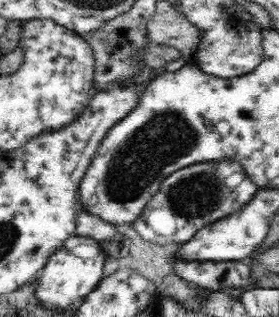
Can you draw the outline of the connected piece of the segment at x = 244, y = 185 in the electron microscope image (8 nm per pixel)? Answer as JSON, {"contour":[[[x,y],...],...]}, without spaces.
{"contour":[[[231,159],[180,168],[162,180],[159,190],[134,221],[135,231],[149,244],[183,244],[200,228],[241,210],[253,200],[258,190],[239,162]]]}

